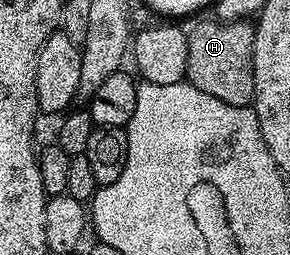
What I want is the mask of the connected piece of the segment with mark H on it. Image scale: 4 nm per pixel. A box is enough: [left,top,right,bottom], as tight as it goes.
[187,21,256,106]

